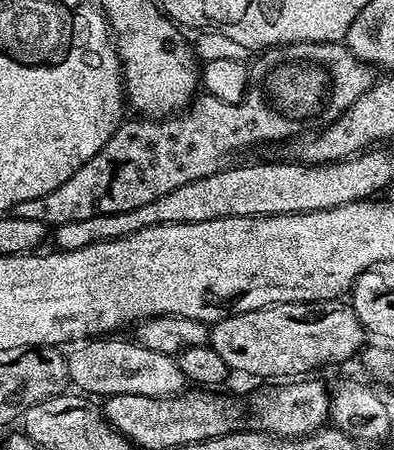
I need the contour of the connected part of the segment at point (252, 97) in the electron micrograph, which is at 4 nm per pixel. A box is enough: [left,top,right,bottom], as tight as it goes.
[17,41,374,227]

